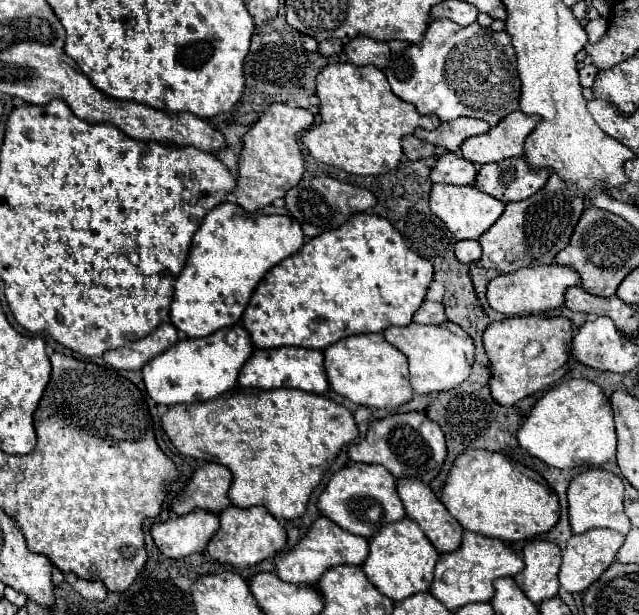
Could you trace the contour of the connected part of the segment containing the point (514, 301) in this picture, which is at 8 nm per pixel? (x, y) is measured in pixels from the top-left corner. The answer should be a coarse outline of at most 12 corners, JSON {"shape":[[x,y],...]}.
{"shape":[[572,266],[498,274],[486,298],[506,316],[562,306],[580,284]]}

